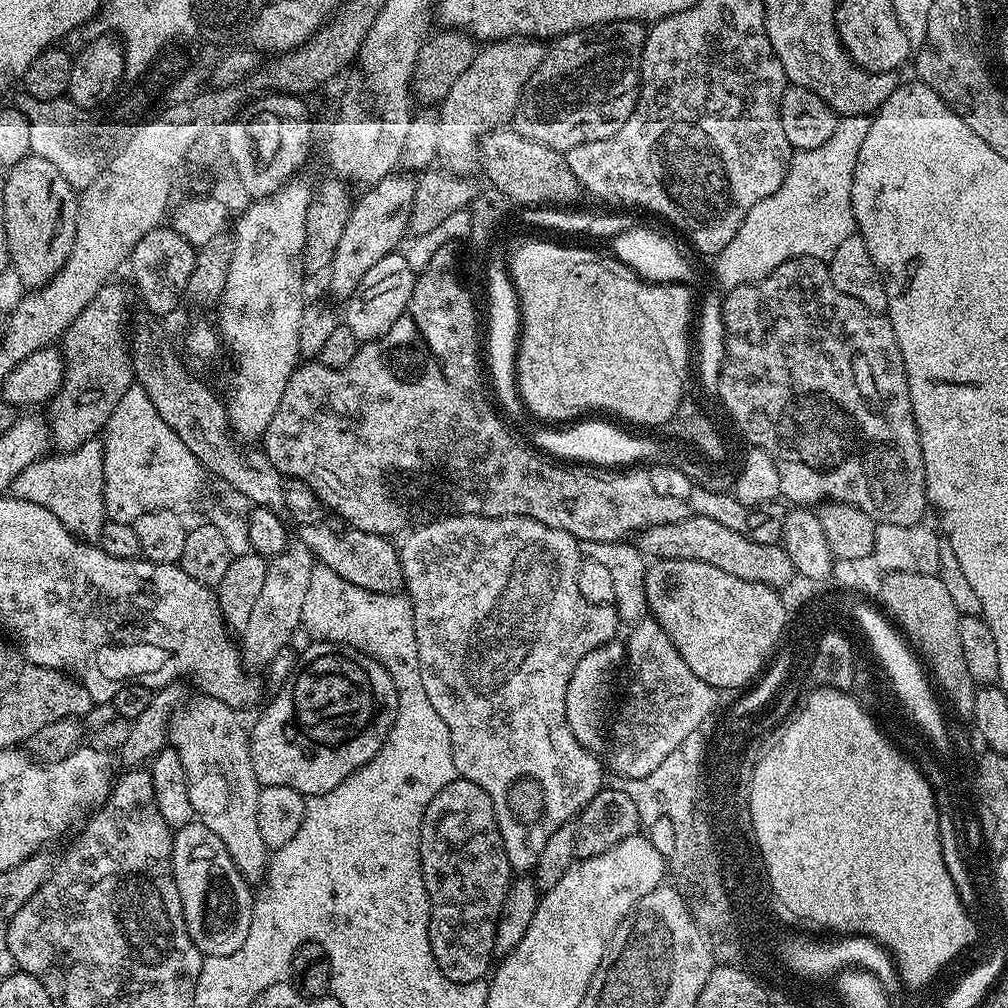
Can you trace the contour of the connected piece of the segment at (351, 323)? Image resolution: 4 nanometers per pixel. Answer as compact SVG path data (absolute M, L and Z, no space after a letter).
M399 251L378 258L377 264L362 274L362 282L358 282L354 294L350 294L342 304L342 322L350 334L354 334L357 342L382 338L382 334L386 334L386 330L398 322L406 310L406 302L410 302L415 281L416 273Z

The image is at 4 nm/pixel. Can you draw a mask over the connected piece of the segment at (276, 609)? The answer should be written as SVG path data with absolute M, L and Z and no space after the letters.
M298 538L293 539L284 547L283 552L268 560L266 578L258 599L254 602L254 610L250 613L250 622L242 630L242 663L245 669L263 670L268 663L282 650L289 645L296 628L301 627L300 619L302 610L309 603L312 588L312 564L314 557L312 551Z

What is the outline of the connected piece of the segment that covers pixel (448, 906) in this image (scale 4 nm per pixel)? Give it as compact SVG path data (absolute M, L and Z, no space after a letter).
M457 778L442 786L438 794L434 794L430 806L426 806L426 814L420 827L420 869L428 898L432 901L430 946L434 950L434 958L442 974L446 974L450 982L459 984L485 979L493 967L492 956L497 955L496 927L502 902L508 893L509 884L514 879L514 873L506 858L490 794L486 794L482 786Z

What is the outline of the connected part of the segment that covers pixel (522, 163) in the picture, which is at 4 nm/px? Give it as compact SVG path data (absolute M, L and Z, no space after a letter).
M508 126L493 128L484 135L478 160L484 163L487 183L506 194L516 206L572 206L579 201L576 200L579 196L585 195L584 187L574 178L574 170L570 170L565 153L542 146L542 142L534 142Z

